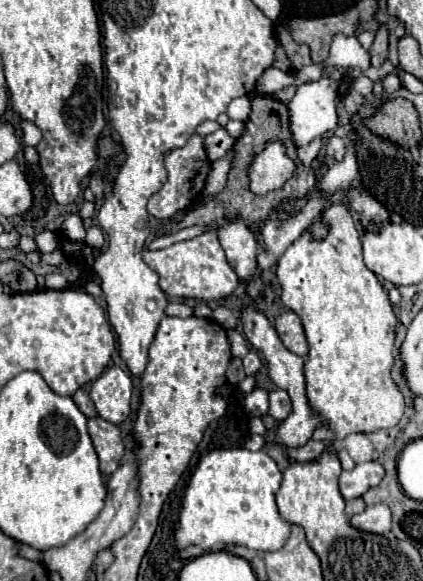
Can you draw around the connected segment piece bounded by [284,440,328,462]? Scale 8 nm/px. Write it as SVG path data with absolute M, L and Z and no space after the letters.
M310 440L306 446L300 446L300 448L284 448L284 452L288 454L290 460L310 462L310 460L318 458L326 446L328 446L326 442L314 442L314 440Z

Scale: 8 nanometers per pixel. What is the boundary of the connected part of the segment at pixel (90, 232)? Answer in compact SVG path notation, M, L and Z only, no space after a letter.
M88 226L86 230L86 244L92 248L100 248L104 244L104 232L98 226Z

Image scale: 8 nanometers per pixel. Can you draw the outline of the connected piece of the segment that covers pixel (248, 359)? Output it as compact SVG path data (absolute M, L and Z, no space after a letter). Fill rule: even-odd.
M250 350L250 352L244 356L244 370L246 370L246 374L248 374L248 376L256 374L256 372L260 370L260 366L262 366L260 356L258 356L254 350Z

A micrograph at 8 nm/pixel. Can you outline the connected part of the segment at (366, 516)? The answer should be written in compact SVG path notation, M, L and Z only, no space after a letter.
M374 504L368 506L362 514L356 514L350 518L352 528L362 530L362 532L372 532L372 534L388 534L390 532L390 508L384 504Z

